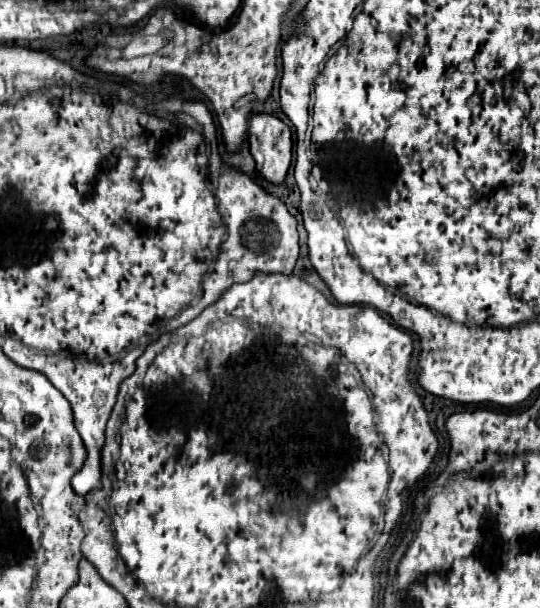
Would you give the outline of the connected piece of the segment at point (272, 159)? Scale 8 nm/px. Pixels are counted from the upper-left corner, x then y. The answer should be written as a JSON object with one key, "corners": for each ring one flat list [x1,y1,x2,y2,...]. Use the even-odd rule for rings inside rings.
{"corners":[[253,114,249,122,251,154,257,170,273,184,285,180,291,164,291,130,271,114]]}

